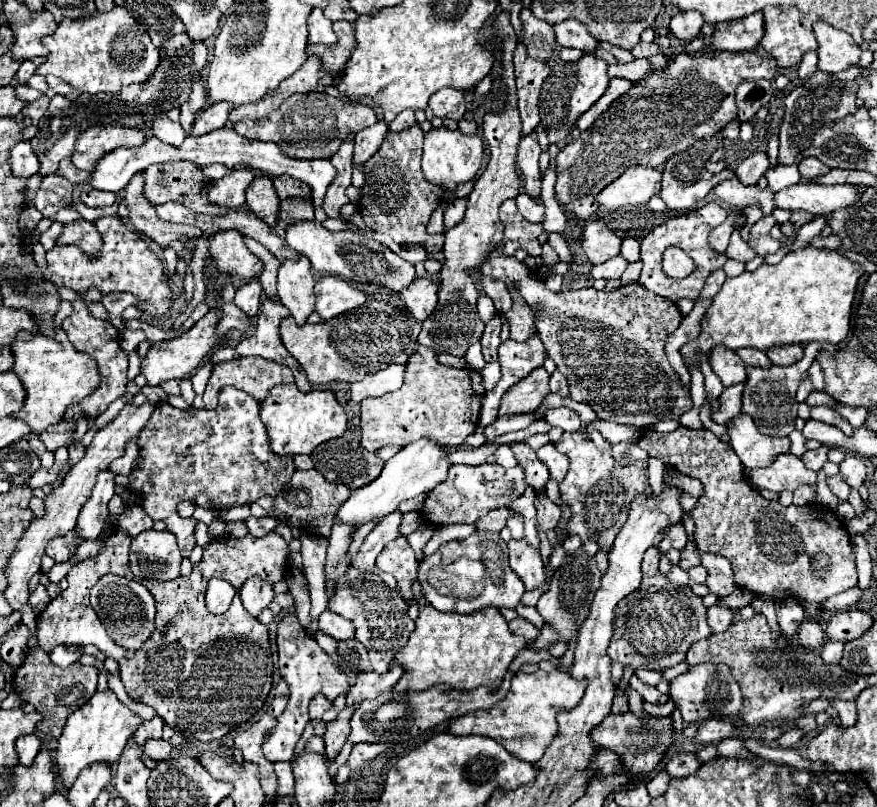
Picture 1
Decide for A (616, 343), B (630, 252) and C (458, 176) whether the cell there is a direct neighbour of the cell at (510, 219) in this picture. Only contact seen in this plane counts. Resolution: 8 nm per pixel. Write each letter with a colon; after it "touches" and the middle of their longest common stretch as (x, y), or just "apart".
A: touches (504, 252)
B: apart
C: apart

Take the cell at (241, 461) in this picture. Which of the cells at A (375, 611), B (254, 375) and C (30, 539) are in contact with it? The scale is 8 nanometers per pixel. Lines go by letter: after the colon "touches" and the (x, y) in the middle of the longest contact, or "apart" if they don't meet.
A: apart
B: touches (236, 388)
C: touches (147, 422)

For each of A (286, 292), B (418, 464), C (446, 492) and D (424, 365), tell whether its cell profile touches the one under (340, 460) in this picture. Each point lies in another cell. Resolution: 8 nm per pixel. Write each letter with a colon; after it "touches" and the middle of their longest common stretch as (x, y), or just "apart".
A: apart
B: touches (370, 482)
C: apart
D: touches (366, 448)

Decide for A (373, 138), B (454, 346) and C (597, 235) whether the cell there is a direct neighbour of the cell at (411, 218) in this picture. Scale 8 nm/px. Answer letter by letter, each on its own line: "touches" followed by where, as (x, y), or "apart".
A: touches (379, 148)
B: touches (443, 241)
C: apart

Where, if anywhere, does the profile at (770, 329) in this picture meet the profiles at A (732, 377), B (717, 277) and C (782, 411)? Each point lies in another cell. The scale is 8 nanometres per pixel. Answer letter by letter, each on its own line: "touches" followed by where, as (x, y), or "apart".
A: touches (723, 345)
B: touches (720, 288)
C: touches (824, 340)

